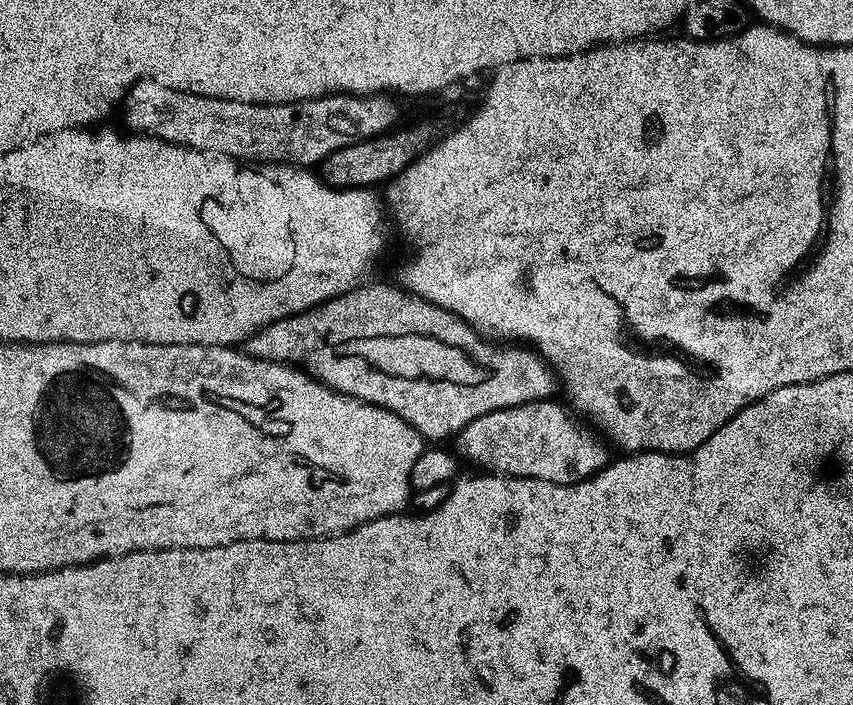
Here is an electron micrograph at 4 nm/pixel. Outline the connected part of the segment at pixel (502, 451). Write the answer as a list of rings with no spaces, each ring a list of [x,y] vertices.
[[[556,398],[531,400],[525,404],[494,410],[490,414],[482,414],[482,418],[474,418],[474,422],[470,422],[461,432],[456,433],[454,437],[455,451],[464,460],[466,458],[470,463],[477,464],[480,467],[477,469],[488,474],[521,476],[555,484],[577,484],[588,480],[606,467],[605,441],[583,419],[577,418],[563,403],[561,404],[556,401]]]

